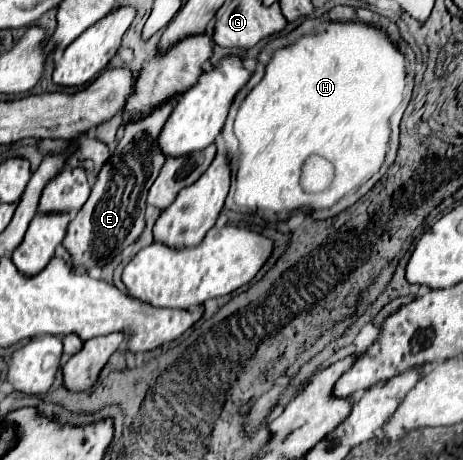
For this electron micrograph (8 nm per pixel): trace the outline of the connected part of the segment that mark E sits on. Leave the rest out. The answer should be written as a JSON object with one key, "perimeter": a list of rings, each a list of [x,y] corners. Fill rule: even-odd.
{"perimeter":[[[177,95],[169,103],[161,103],[155,107],[145,119],[129,119],[123,121],[123,135],[113,149],[109,161],[101,167],[91,187],[91,195],[85,201],[85,207],[75,215],[75,219],[67,227],[67,235],[63,245],[73,255],[73,265],[83,265],[91,269],[95,265],[105,265],[127,245],[135,243],[145,229],[145,199],[147,191],[159,175],[159,169],[165,163],[165,155],[159,149],[159,133],[173,111],[173,103]]]}

